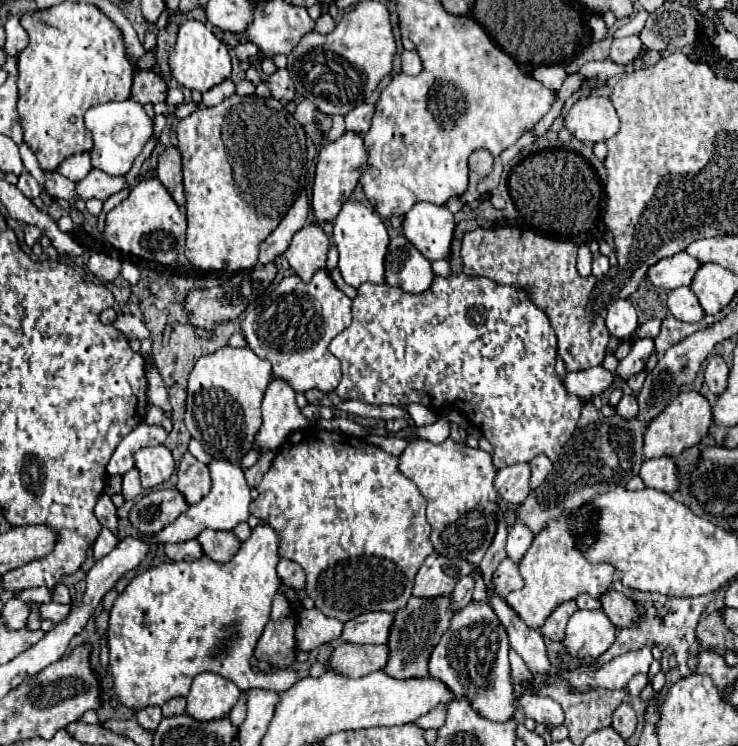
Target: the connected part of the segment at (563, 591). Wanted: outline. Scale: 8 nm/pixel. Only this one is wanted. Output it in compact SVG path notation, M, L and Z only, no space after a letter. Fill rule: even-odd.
M586 506L562 512L558 518L548 520L544 530L534 538L528 554L522 558L520 574L524 576L526 584L522 590L508 594L506 602L530 628L540 628L544 620L554 612L554 608L562 602L574 600L578 594L600 596L610 588L616 568L608 562L590 564L584 552L580 552L576 546L584 534L596 534L592 522L594 518L596 512L588 510Z

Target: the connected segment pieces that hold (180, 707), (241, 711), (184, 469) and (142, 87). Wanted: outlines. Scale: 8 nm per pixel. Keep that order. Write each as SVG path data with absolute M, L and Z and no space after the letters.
M172 698L162 706L162 714L164 716L176 716L176 714L184 714L186 710L186 698Z
M242 692L238 704L236 704L236 706L232 708L232 712L230 712L230 720L232 720L232 724L236 724L236 726L240 726L240 724L244 722L244 718L246 718L246 698L248 698L248 694Z
M186 452L178 466L176 488L182 492L188 506L200 502L210 492L208 466L198 462L190 452Z
M136 70L132 96L130 96L132 100L140 104L148 104L148 102L156 104L156 102L166 102L166 96L168 96L168 84L160 74Z

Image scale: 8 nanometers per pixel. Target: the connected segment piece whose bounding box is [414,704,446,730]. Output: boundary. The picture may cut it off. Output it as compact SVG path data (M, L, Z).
M440 704L440 706L436 706L432 712L420 716L414 724L424 726L424 728L436 728L436 730L438 730L440 726L444 726L444 722L446 722L446 708Z

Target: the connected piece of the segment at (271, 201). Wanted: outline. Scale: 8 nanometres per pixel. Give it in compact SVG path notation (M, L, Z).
M228 96L212 108L202 108L180 120L176 128L184 164L186 192L186 258L202 270L250 270L258 260L258 246L280 224L306 186L306 132L276 98Z

